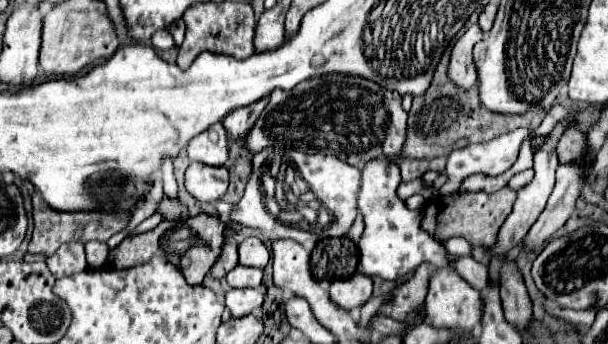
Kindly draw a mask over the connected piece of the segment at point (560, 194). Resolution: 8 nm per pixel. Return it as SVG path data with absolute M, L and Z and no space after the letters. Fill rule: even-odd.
M560 165L556 169L556 185L548 203L536 223L524 237L524 251L534 251L544 245L544 241L558 231L574 211L574 203L584 187L584 171L576 165Z

